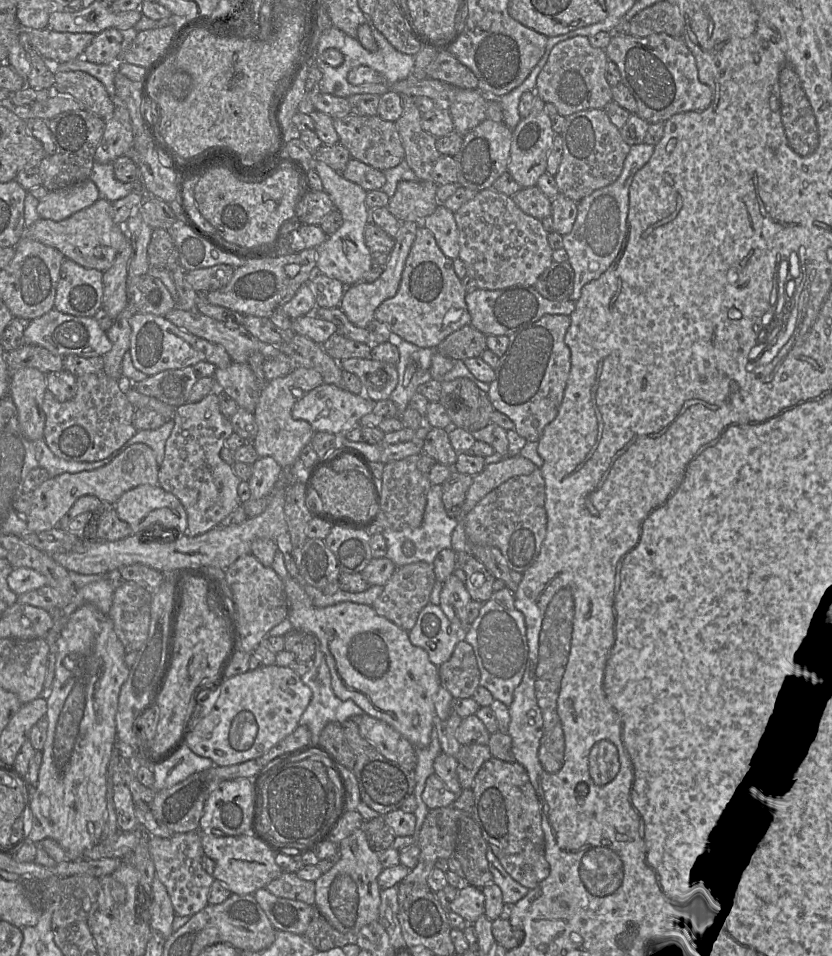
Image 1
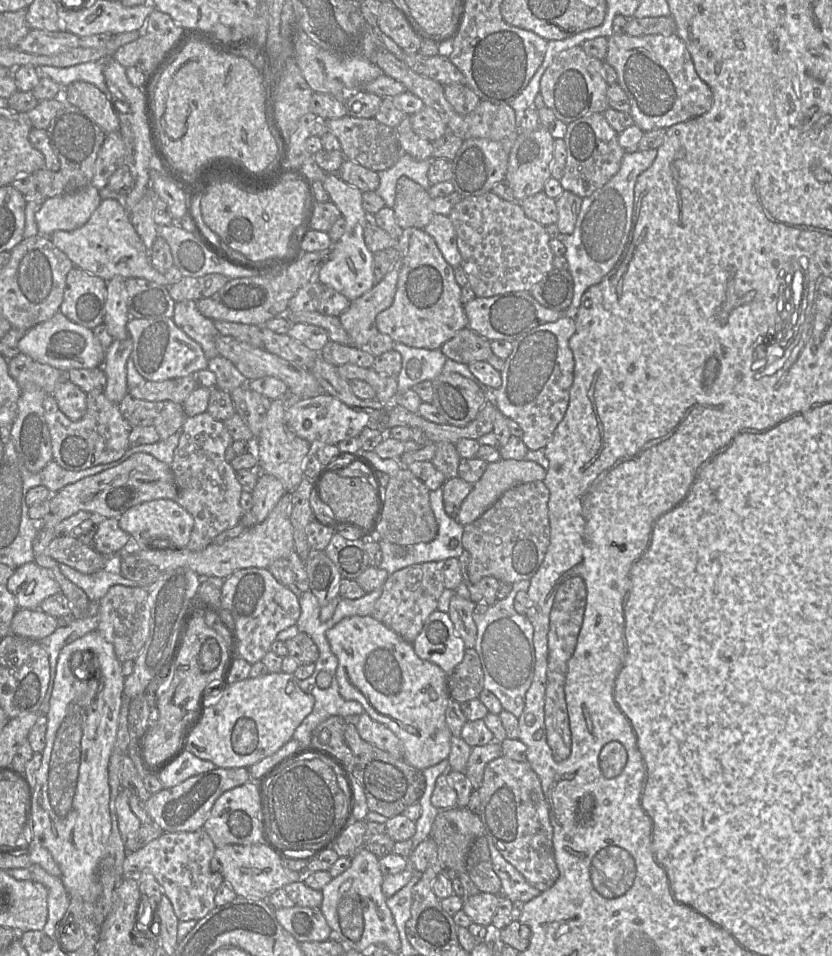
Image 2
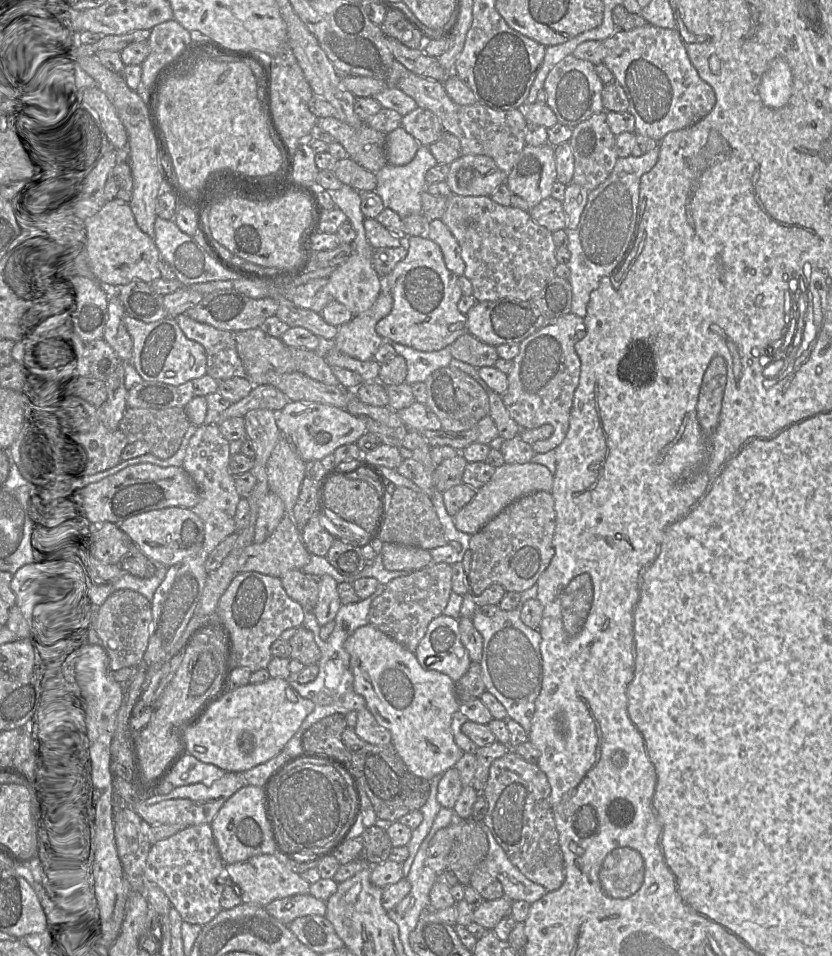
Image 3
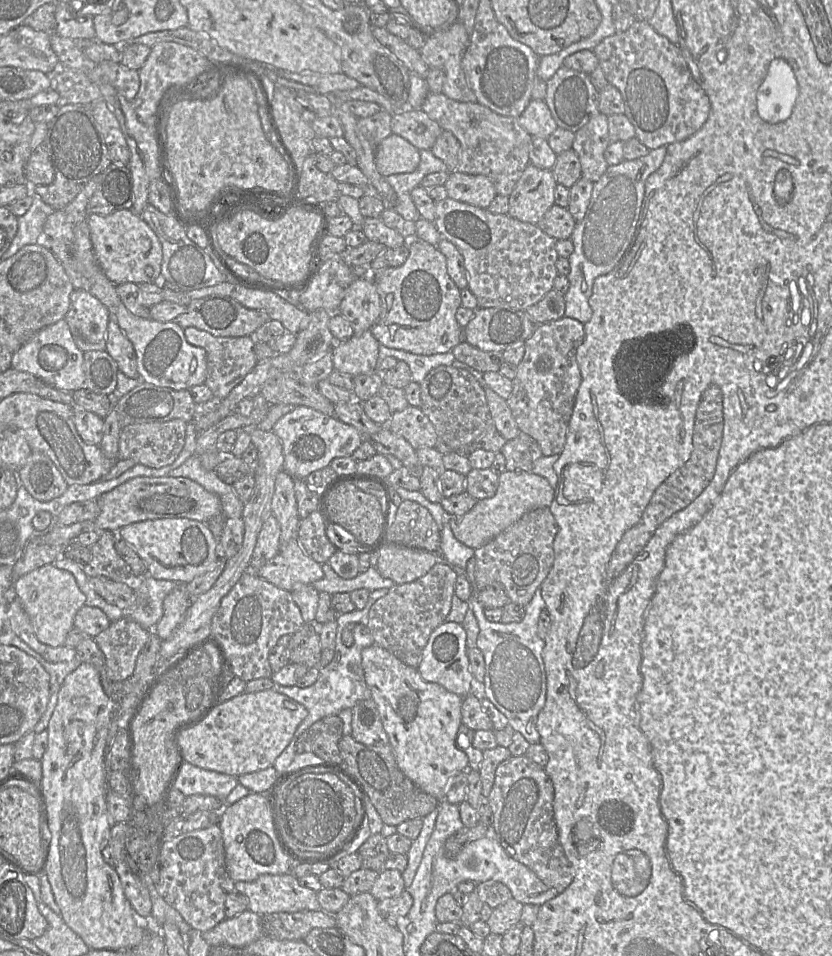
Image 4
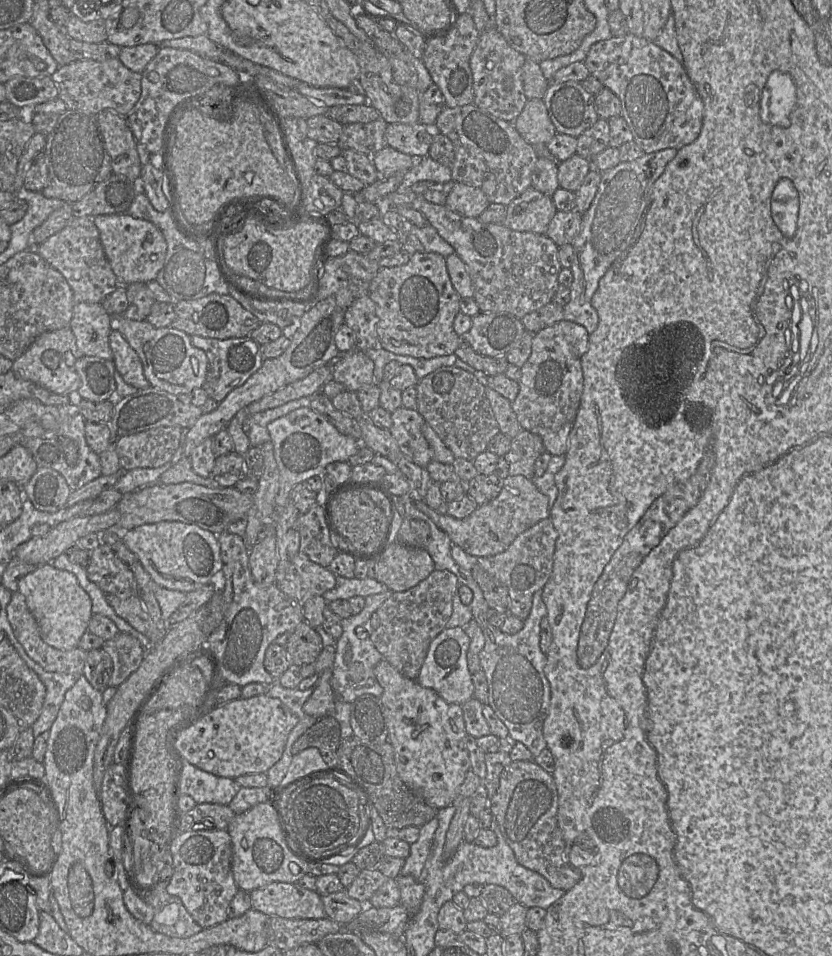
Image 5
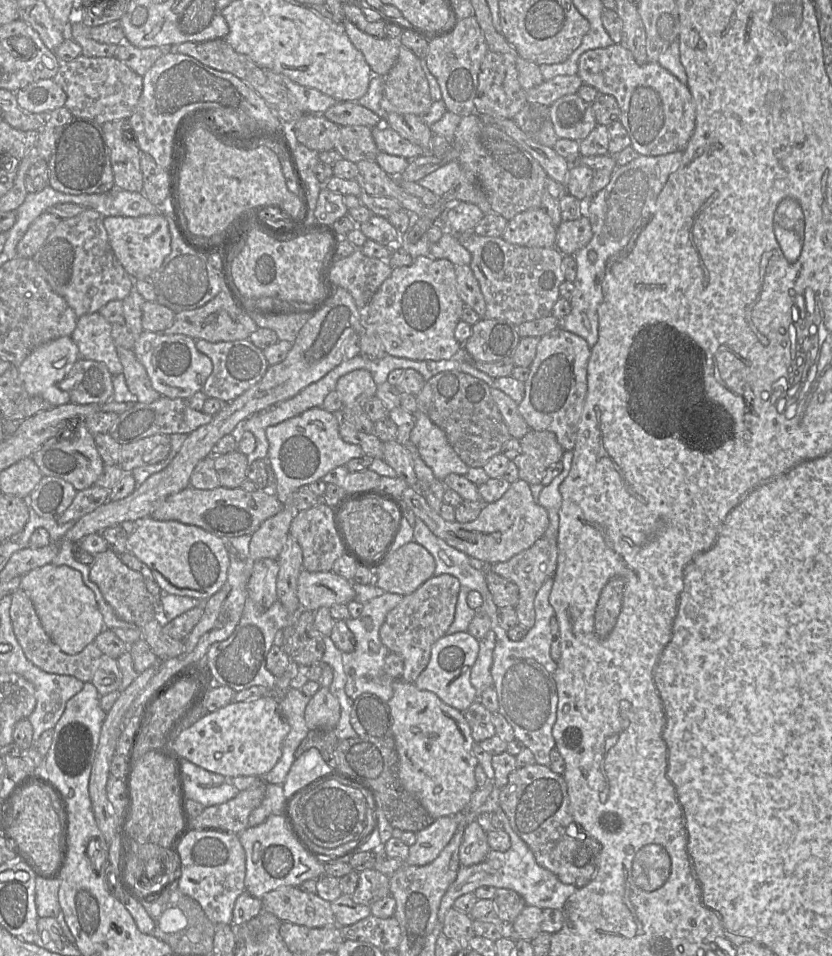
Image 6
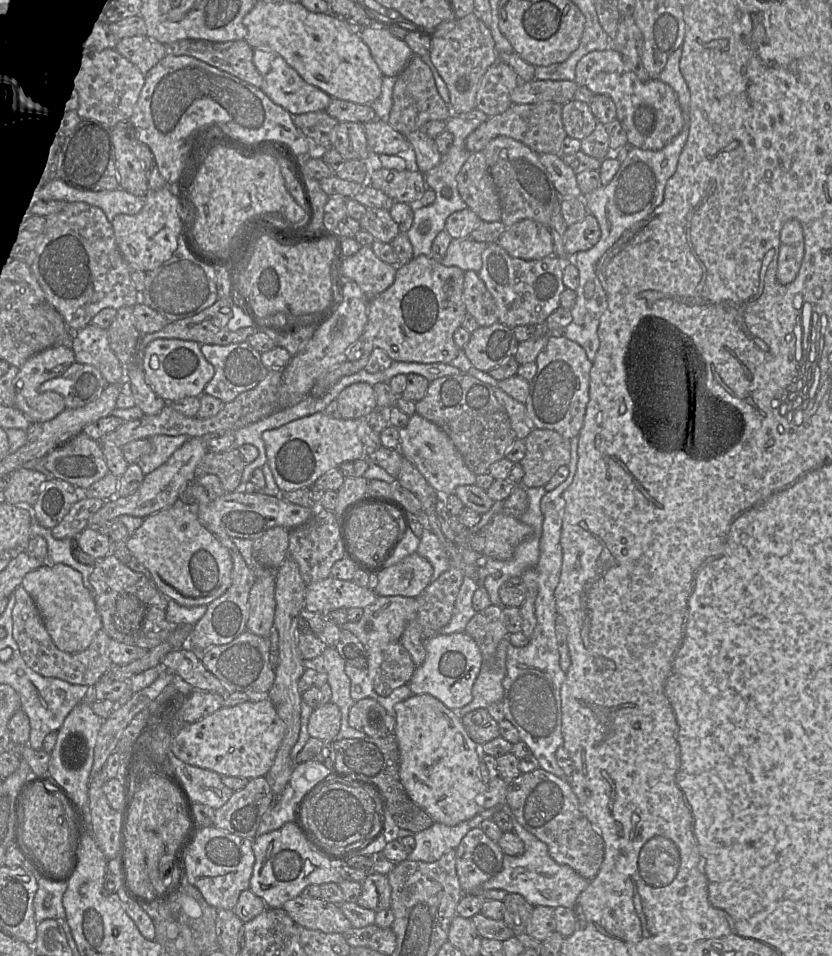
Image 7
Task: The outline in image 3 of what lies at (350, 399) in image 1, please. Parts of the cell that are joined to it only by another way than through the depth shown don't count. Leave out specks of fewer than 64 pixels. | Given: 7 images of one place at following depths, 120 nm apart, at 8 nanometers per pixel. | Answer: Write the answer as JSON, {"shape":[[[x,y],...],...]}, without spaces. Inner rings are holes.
{"shape":[[[289,401],[277,414],[276,425],[282,435],[291,443],[300,457],[305,461],[321,460],[332,454],[344,444],[356,443],[367,432],[363,418],[351,415],[345,409],[316,402]]]}

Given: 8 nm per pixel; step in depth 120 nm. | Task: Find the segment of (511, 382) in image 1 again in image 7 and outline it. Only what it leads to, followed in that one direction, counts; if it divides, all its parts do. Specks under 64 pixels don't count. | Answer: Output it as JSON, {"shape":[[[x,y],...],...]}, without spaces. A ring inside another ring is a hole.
{"shape":[[[550,334],[547,345],[535,362],[537,373],[529,382],[525,403],[532,430],[554,430],[568,440],[578,436],[589,401],[590,370],[593,363],[578,343],[562,334]]]}

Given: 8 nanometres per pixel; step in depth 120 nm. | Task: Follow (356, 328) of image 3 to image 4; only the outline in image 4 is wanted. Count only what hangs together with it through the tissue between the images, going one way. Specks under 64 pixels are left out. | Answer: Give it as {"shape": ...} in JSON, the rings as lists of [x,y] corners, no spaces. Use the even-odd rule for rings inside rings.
{"shape":[[[371,330],[345,341],[335,341],[332,348],[334,369],[353,377],[375,372],[379,344]]]}

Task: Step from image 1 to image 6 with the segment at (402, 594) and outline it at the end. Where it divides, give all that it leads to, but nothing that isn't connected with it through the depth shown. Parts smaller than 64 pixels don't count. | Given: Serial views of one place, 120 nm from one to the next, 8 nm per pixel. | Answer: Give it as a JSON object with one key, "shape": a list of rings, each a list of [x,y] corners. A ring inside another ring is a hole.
{"shape":[[[449,574],[433,576],[416,591],[403,596],[401,602],[387,614],[379,636],[390,652],[403,659],[401,679],[405,682],[416,681],[430,661],[432,645],[447,634],[454,620],[459,591],[460,582],[456,577]]]}

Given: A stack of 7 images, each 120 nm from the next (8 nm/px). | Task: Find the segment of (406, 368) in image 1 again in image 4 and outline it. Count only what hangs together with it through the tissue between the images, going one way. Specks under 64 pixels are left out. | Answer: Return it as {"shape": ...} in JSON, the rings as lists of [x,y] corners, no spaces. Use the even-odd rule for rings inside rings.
{"shape":[[[379,344],[376,364],[377,372],[380,372],[381,361],[389,356],[396,358],[398,361],[406,362],[411,371],[412,381],[419,384],[432,369],[441,365],[451,366],[455,360],[454,354],[451,351],[432,355],[418,355]]]}

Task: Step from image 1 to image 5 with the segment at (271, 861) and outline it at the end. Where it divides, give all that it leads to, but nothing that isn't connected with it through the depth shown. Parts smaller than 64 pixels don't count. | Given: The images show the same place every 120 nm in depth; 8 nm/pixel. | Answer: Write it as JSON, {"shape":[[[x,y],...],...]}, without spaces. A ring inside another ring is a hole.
{"shape":[[[272,882],[249,892],[252,908],[267,916],[287,919],[321,919],[327,917],[317,891],[300,887],[297,883]]]}

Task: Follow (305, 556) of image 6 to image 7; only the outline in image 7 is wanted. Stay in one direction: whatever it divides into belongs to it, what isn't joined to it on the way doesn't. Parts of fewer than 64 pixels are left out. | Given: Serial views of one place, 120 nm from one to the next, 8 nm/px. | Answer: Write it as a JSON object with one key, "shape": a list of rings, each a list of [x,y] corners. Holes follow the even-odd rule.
{"shape":[[[316,508],[313,516],[307,522],[289,530],[288,557],[298,564],[305,585],[331,576],[333,564],[346,557],[341,542],[338,518],[334,512]]]}

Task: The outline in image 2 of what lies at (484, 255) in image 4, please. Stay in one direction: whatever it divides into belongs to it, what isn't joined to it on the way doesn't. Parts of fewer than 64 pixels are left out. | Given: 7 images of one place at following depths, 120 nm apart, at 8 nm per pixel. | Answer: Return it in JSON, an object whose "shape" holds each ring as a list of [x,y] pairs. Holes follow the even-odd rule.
{"shape":[[[491,191],[463,197],[449,218],[457,234],[461,267],[476,297],[516,291],[529,292],[553,267],[554,254],[545,227],[528,218],[518,202],[503,200]]]}

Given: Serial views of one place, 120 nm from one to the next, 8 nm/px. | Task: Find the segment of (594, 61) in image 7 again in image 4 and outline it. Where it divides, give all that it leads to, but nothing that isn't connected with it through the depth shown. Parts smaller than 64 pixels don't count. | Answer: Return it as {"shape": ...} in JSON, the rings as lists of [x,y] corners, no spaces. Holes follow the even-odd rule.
{"shape":[[[637,20],[628,30],[604,38],[594,49],[599,67],[609,84],[621,93],[624,114],[635,129],[635,137],[648,149],[682,141],[696,133],[710,113],[710,101],[693,78],[678,45],[658,34],[645,20]]]}

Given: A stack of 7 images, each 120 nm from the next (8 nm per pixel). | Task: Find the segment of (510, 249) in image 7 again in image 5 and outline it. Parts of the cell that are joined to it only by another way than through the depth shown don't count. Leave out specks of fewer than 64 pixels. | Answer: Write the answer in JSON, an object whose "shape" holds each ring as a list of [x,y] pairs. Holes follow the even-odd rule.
{"shape":[[[531,186],[507,205],[504,225],[514,231],[545,235],[556,211],[552,198]]]}

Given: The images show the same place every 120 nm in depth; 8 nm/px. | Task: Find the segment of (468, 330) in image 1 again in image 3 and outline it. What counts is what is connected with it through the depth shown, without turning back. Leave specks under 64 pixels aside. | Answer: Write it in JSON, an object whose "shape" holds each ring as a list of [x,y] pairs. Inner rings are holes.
{"shape":[[[469,332],[458,337],[448,347],[453,358],[476,368],[492,367],[499,358],[494,346],[480,341]]]}

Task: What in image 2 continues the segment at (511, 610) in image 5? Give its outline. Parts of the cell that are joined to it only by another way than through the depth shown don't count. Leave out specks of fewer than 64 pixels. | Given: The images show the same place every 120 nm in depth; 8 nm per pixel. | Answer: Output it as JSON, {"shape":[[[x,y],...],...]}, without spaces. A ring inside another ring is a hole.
{"shape":[[[543,481],[519,484],[507,490],[486,512],[464,526],[463,548],[469,552],[472,583],[491,576],[500,583],[530,580],[539,569],[550,541],[549,490]]]}

